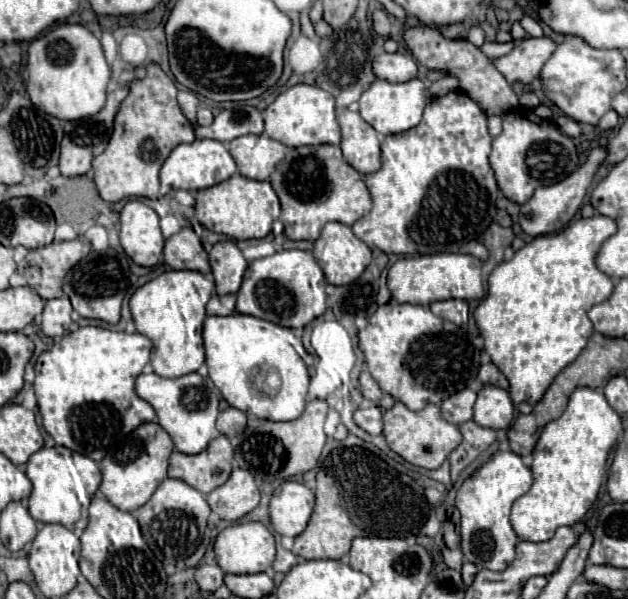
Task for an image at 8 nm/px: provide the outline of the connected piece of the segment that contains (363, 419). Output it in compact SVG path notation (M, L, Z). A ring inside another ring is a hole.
M369 406L369 408L357 408L355 412L355 422L367 430L369 434L381 434L383 430L383 424L381 424L381 418L383 418L383 410L379 406Z

